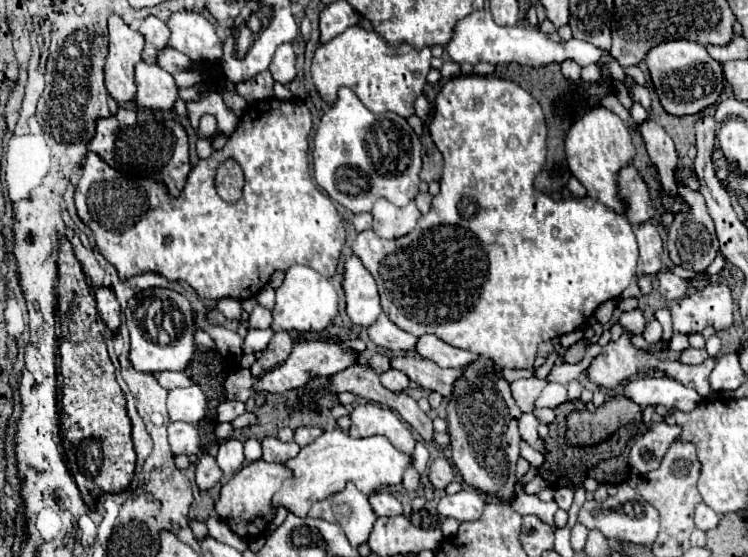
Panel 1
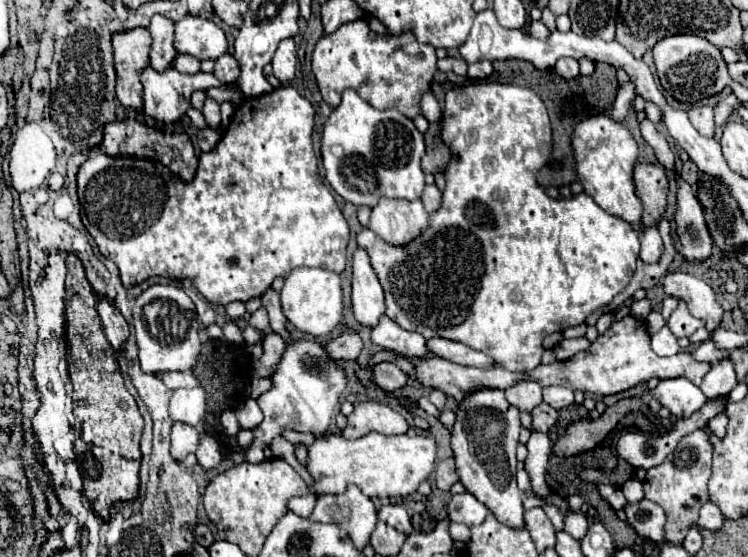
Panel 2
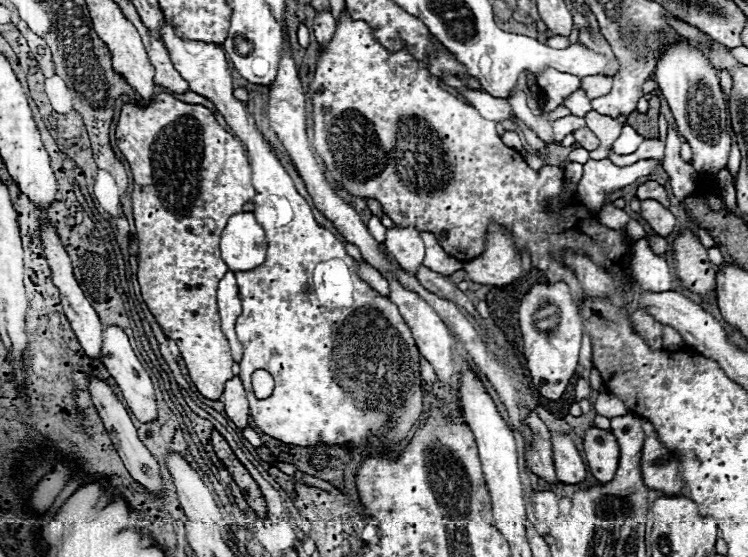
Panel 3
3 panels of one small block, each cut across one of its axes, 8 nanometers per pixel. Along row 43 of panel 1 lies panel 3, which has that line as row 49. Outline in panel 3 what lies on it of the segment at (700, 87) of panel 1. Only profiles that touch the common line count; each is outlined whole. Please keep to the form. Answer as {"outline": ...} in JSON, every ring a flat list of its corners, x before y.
{"outline":[[680,42,680,44,666,46,662,50,660,60,656,64,656,82,674,114,678,134,692,148,690,164,702,176,714,178,720,170,726,168,730,146,732,146,732,140,726,128,724,94,720,90,716,70,710,66,710,62,700,50]]}

